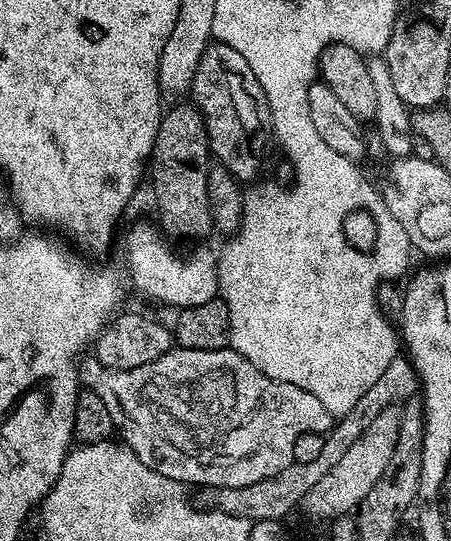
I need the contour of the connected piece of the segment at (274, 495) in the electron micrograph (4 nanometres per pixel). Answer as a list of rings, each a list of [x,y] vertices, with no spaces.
[[[397,355],[390,363],[390,367],[386,367],[386,371],[382,371],[382,375],[374,379],[370,391],[366,391],[366,395],[362,395],[362,399],[358,399],[358,403],[354,403],[354,407],[343,413],[329,429],[324,437],[321,453],[311,463],[305,465],[293,463],[273,477],[266,477],[260,482],[250,483],[249,486],[201,488],[197,492],[200,494],[197,495],[195,504],[204,511],[215,510],[217,513],[225,513],[250,522],[260,520],[283,522],[287,513],[295,505],[297,508],[303,502],[304,496],[330,472],[330,467],[335,467],[342,460],[342,455],[346,455],[346,451],[354,447],[354,443],[364,434],[366,427],[370,427],[370,423],[374,423],[374,419],[382,415],[382,411],[413,400],[421,385],[420,376],[413,362],[407,356]]]

